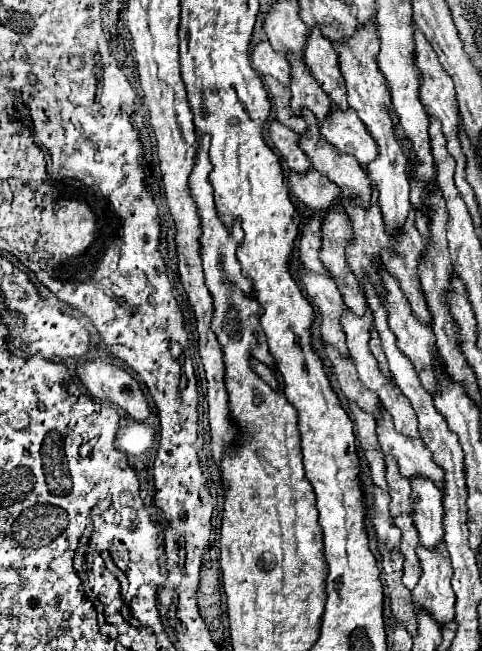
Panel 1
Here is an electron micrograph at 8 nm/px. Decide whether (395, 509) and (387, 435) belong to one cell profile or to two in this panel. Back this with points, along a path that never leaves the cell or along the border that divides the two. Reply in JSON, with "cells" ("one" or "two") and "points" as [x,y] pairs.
{"cells":"two","points":[[385,455],[393,455],[396,458],[396,465],[398,466],[400,473],[405,478],[408,478],[410,480]]}

